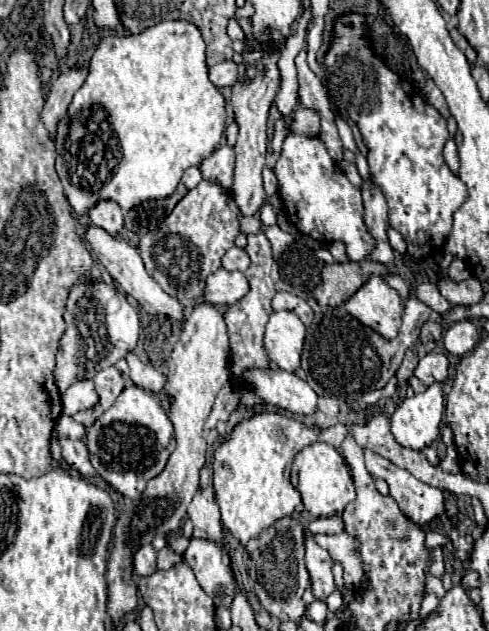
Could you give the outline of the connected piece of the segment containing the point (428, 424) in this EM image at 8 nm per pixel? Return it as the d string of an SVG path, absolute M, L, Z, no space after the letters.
M435 381L427 391L405 399L391 417L391 431L397 443L419 451L431 445L439 435L443 411L445 397L441 381Z

